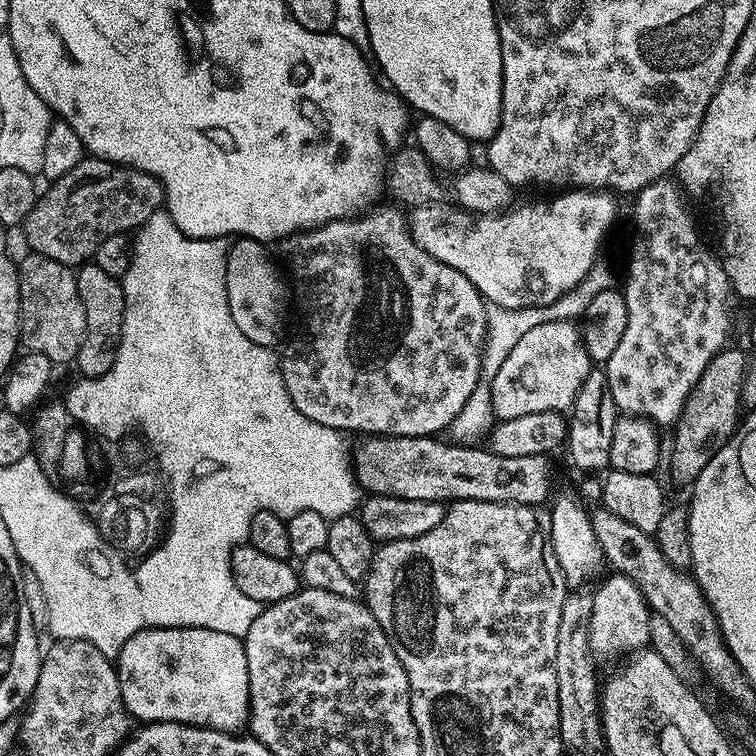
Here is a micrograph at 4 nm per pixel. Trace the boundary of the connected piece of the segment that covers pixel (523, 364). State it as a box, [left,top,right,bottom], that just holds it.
[490,318,594,420]

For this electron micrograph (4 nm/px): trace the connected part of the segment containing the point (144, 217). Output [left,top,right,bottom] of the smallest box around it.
[22,158,165,266]

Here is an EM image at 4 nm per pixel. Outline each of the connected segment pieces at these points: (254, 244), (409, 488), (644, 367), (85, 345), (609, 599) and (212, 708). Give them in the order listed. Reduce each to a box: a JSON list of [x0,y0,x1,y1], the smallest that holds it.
[[226,239,288,348],[351,435,547,504],[606,179,734,426],[74,262,124,378],[590,574,653,657],[114,628,250,733]]

